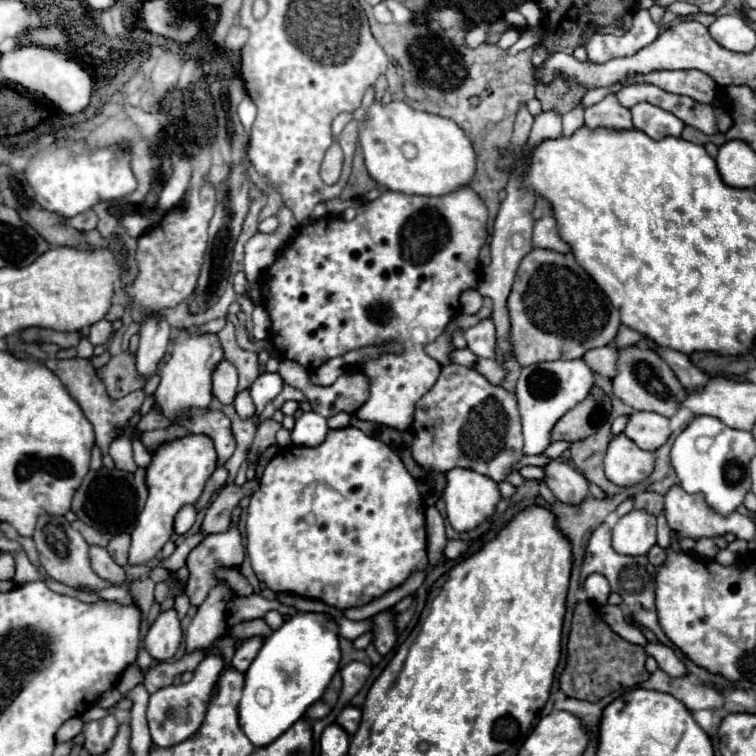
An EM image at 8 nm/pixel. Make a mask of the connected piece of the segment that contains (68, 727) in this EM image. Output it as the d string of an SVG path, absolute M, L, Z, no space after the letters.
M72 717L72 719L68 719L68 721L58 729L58 733L56 733L56 741L58 741L58 743L64 743L64 741L74 739L74 737L82 731L82 727L84 727L84 723L80 721L80 717Z

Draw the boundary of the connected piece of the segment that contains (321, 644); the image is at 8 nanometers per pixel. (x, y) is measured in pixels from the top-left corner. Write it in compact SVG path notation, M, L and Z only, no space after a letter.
M296 613L266 637L260 653L246 671L240 699L240 727L254 745L264 747L290 729L316 703L340 665L338 623L326 613Z

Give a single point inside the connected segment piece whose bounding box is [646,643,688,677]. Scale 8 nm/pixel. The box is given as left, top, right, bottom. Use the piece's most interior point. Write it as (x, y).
(669, 663)

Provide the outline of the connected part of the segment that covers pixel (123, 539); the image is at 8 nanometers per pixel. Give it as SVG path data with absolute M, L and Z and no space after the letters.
M118 533L108 543L108 553L114 557L114 561L118 565L126 565L128 549L130 549L130 535L128 533Z

